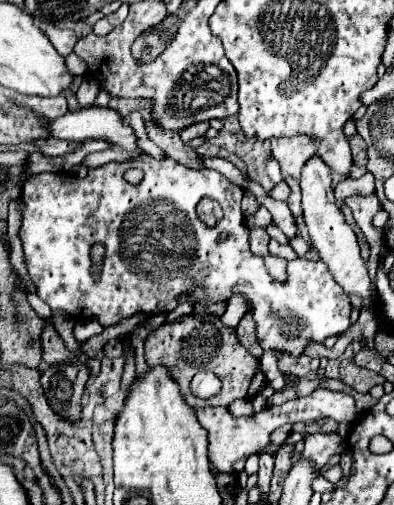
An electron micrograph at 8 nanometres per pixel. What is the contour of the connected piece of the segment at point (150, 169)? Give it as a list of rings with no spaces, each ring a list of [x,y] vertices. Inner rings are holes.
[[[141,154],[129,162],[109,162],[93,170],[89,168],[85,178],[75,178],[65,172],[35,174],[23,186],[21,198],[25,202],[25,210],[19,236],[23,242],[29,274],[37,286],[37,296],[55,312],[63,310],[69,316],[81,314],[85,318],[97,318],[103,326],[111,326],[137,312],[169,312],[177,306],[175,296],[181,292],[191,292],[193,304],[199,300],[227,300],[231,294],[241,292],[247,296],[247,304],[253,308],[261,346],[273,348],[277,352],[283,350],[293,356],[299,356],[309,340],[323,342],[329,336],[343,334],[351,326],[351,302],[321,260],[315,262],[307,258],[295,258],[287,262],[285,282],[277,282],[267,274],[263,258],[251,254],[249,250],[249,230],[241,214],[243,188],[229,182],[217,170],[191,170],[171,158],[155,160],[149,154]],[[127,168],[143,170],[143,180],[139,184],[129,184],[123,178]],[[203,196],[217,200],[225,212],[223,220],[213,228],[203,224],[195,214],[195,206]],[[219,232],[227,232],[227,240],[217,242]],[[93,242],[103,242],[107,246],[103,272],[95,282],[91,276],[89,258],[89,248]]]

